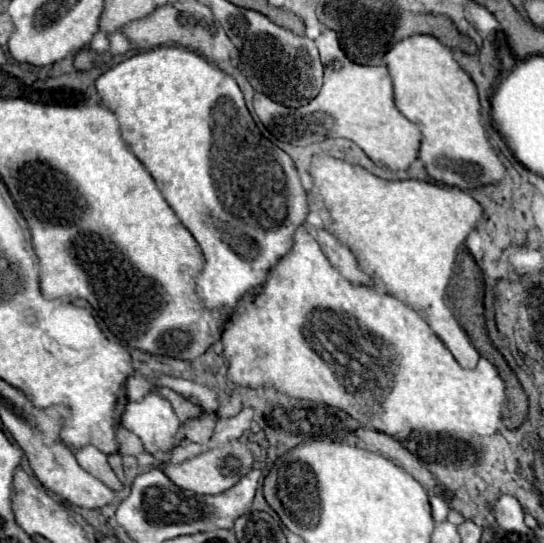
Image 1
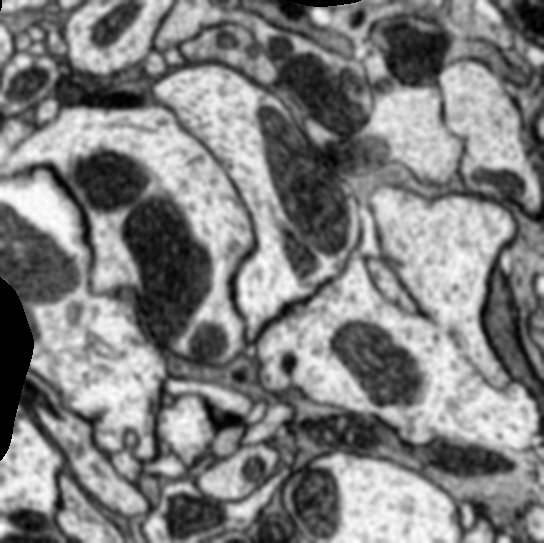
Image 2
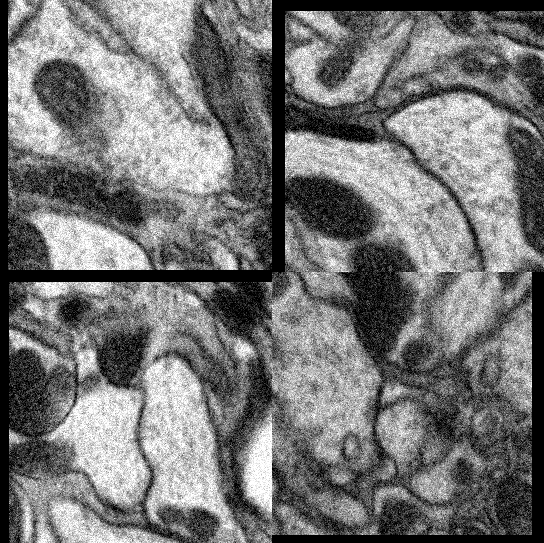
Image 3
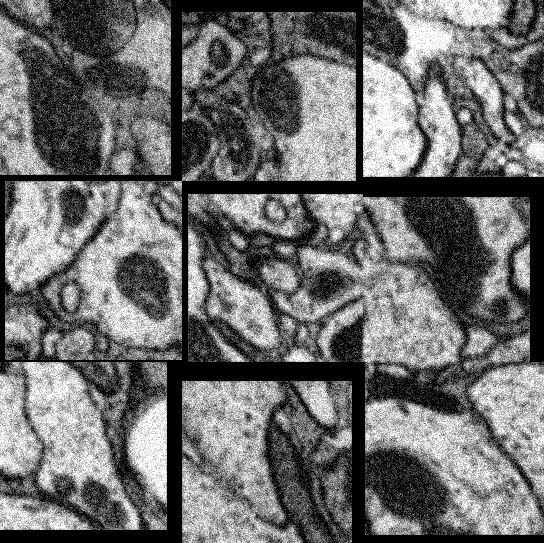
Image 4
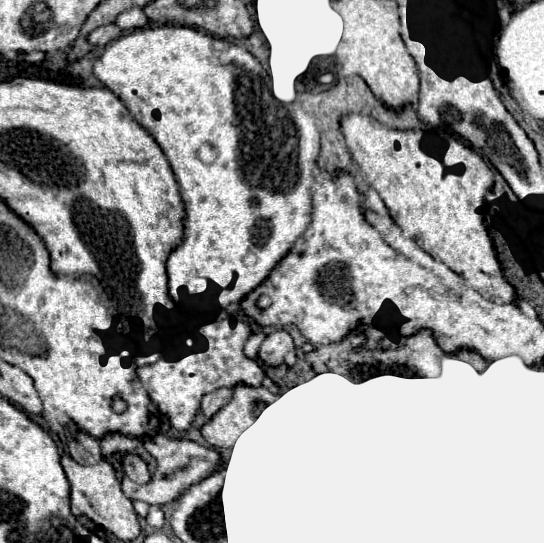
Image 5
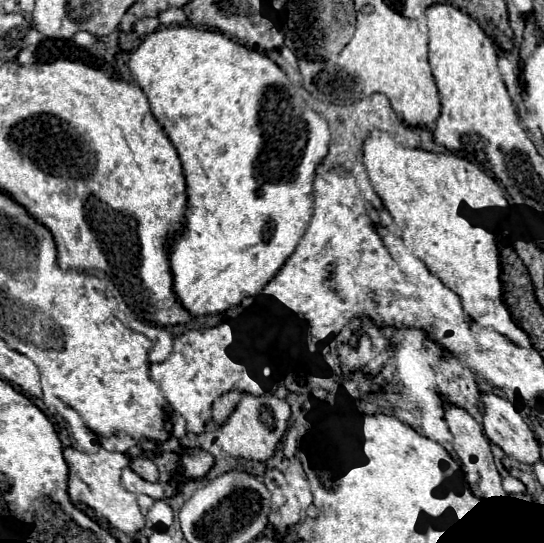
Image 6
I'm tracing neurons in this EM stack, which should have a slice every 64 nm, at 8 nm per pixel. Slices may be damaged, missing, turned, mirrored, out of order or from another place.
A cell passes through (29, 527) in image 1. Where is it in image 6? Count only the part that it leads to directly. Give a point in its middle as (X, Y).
(95, 475)

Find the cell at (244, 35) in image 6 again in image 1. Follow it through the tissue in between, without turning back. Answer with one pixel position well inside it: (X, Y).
(189, 23)

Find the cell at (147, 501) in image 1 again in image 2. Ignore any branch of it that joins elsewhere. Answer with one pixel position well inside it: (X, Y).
(185, 518)

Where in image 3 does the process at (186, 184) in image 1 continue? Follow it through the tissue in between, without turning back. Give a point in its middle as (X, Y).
(540, 226)

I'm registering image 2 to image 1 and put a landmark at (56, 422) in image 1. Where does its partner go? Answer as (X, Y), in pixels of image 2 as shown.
(94, 425)

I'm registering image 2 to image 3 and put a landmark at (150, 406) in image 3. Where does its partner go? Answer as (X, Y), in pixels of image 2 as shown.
(452, 99)

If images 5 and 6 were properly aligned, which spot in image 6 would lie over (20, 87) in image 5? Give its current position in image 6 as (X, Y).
(55, 70)

